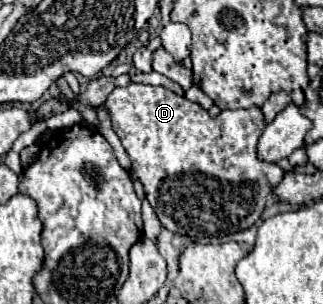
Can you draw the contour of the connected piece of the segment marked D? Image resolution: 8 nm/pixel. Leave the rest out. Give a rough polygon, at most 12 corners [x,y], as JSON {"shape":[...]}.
{"shape":[[166,87],[102,107],[162,227],[252,227],[284,177],[258,107]]}

